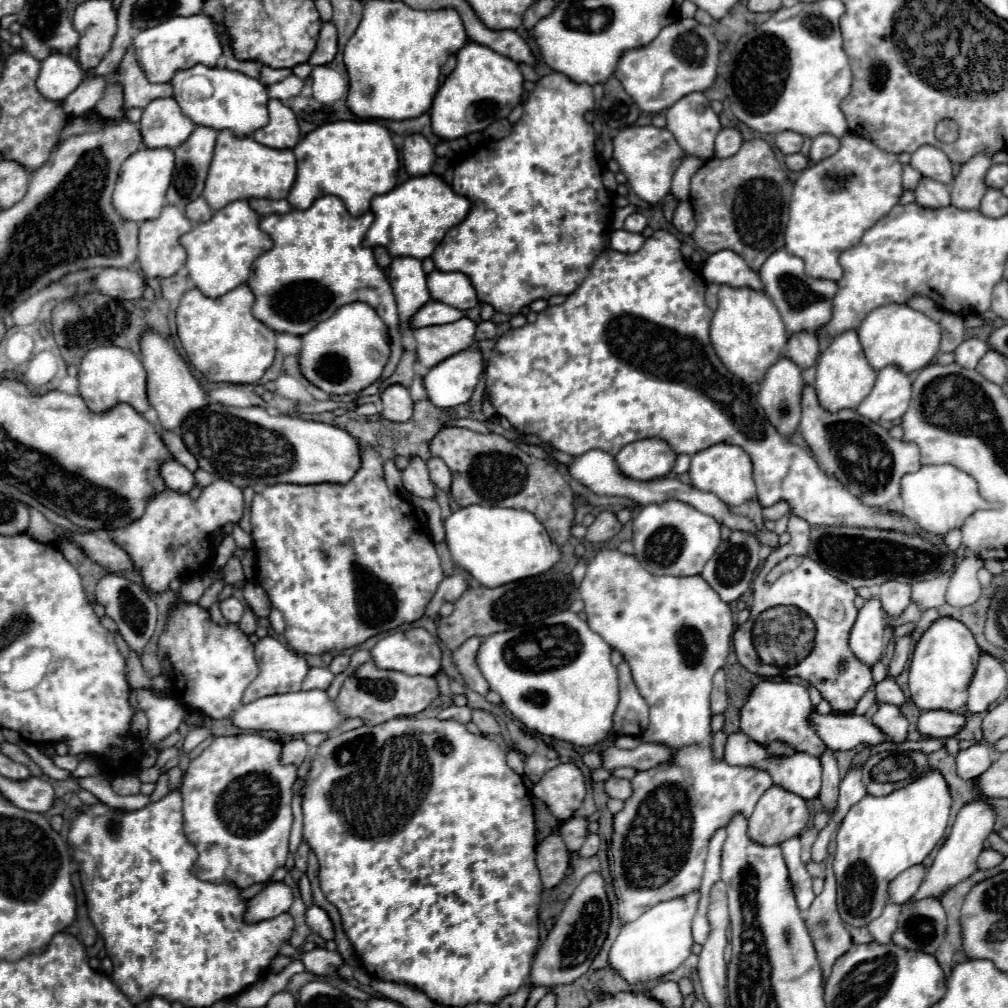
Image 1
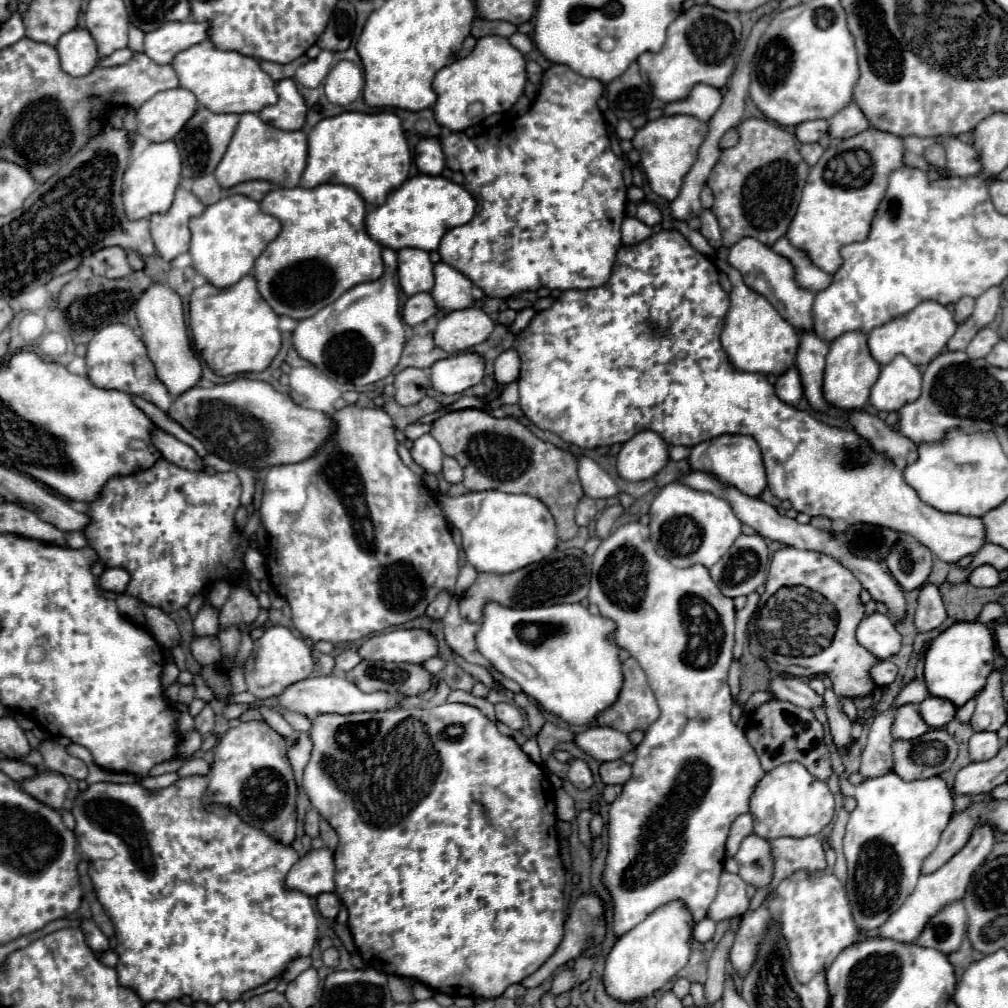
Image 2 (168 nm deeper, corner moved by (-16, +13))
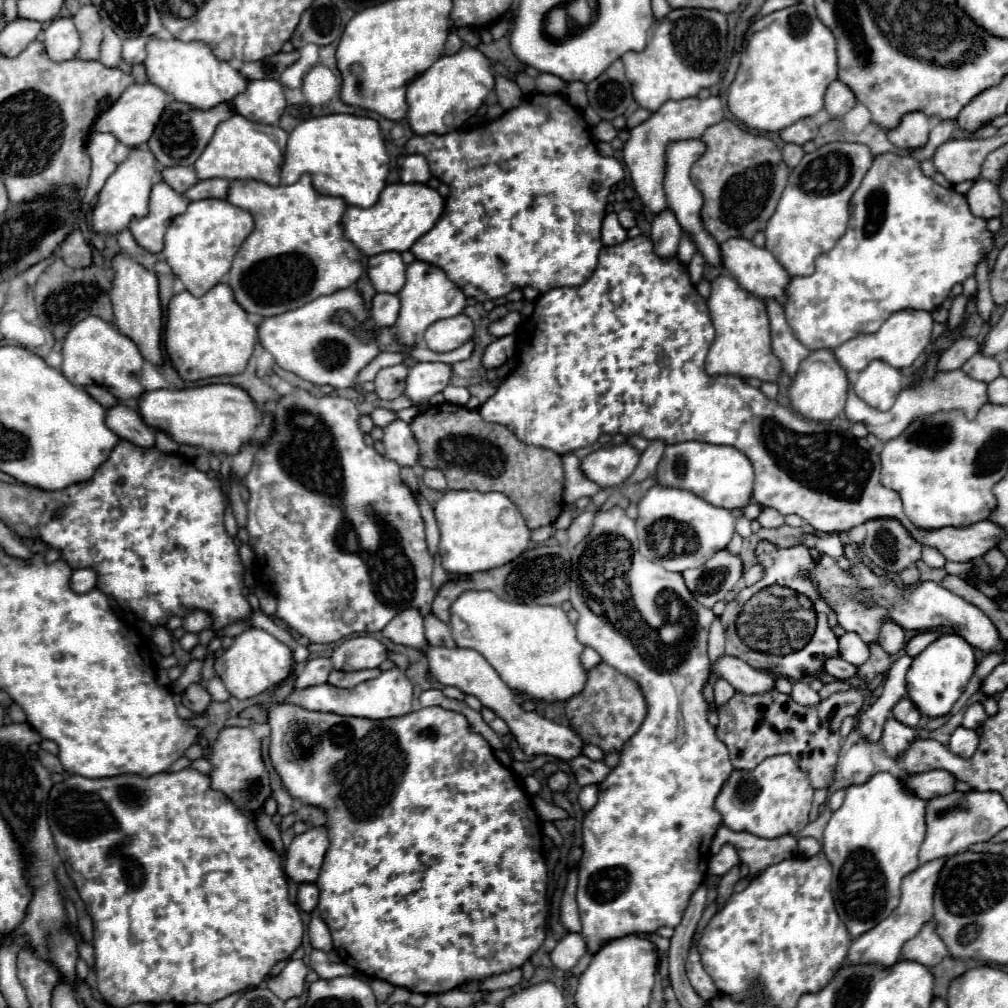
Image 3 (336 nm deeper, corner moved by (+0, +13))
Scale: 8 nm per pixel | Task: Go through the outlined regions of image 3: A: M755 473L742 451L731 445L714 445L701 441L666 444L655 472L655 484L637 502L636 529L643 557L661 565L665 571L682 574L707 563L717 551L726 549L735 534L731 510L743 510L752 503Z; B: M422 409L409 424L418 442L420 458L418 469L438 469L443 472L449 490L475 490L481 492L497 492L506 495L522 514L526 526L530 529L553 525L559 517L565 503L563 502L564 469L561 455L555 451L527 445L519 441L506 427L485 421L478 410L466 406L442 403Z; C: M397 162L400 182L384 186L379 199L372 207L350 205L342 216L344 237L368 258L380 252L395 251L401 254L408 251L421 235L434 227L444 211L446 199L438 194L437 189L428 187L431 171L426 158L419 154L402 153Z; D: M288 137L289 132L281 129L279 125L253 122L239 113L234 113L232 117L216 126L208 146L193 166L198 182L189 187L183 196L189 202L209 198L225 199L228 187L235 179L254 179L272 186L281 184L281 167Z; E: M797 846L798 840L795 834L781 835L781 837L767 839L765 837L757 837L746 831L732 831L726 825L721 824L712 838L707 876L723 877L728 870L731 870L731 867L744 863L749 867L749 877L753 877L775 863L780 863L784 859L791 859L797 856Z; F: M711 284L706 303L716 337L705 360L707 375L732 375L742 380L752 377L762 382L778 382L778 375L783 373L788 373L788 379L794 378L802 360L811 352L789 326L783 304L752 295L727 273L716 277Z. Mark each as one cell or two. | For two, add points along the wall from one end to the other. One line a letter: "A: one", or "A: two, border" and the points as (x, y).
A: two, border (655, 484), (689, 490), (716, 506), (722, 506), (730, 510)
B: one
C: two, border (400, 182), (422, 182), (426, 184)
D: two, border (198, 180), (201, 178), (222, 177), (229, 183)
E: two, border (711, 854), (718, 851), (728, 842), (735, 849), (741, 862)
F: two, border (763, 298), (769, 320), (771, 351), (779, 360), (783, 372)

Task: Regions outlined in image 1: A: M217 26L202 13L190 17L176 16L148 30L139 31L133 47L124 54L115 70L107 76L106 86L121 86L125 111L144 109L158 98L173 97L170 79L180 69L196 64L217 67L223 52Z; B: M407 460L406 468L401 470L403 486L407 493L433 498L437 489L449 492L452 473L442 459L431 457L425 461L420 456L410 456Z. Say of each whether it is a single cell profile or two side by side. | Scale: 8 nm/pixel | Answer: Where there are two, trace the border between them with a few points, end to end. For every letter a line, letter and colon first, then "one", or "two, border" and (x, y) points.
A: two, border (132, 48), (135, 60), (148, 80), (151, 82), (168, 83)
B: two, border (427, 461), (426, 467), (429, 479), (436, 489)

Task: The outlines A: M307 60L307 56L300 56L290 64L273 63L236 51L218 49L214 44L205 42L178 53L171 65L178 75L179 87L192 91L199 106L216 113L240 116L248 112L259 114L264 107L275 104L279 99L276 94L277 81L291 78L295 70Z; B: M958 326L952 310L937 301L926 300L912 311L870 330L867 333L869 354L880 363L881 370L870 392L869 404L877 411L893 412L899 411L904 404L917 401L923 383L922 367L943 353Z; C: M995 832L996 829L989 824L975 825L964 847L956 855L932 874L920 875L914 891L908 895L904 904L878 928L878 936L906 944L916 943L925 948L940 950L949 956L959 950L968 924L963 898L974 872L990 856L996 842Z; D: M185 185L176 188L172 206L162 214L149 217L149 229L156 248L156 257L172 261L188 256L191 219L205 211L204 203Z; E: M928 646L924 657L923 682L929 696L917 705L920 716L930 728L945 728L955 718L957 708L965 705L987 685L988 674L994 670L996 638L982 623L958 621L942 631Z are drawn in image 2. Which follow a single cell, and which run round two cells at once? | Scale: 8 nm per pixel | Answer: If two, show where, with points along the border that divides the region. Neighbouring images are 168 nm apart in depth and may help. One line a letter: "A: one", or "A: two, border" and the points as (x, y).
A: two, border (260, 60), (261, 68), (276, 82)
B: two, border (881, 366), (898, 354), (904, 354), (921, 367)
C: two, border (962, 900), (958, 898), (942, 906), (929, 919), (915, 942)
D: one
E: two, border (929, 696), (947, 698), (957, 707)

